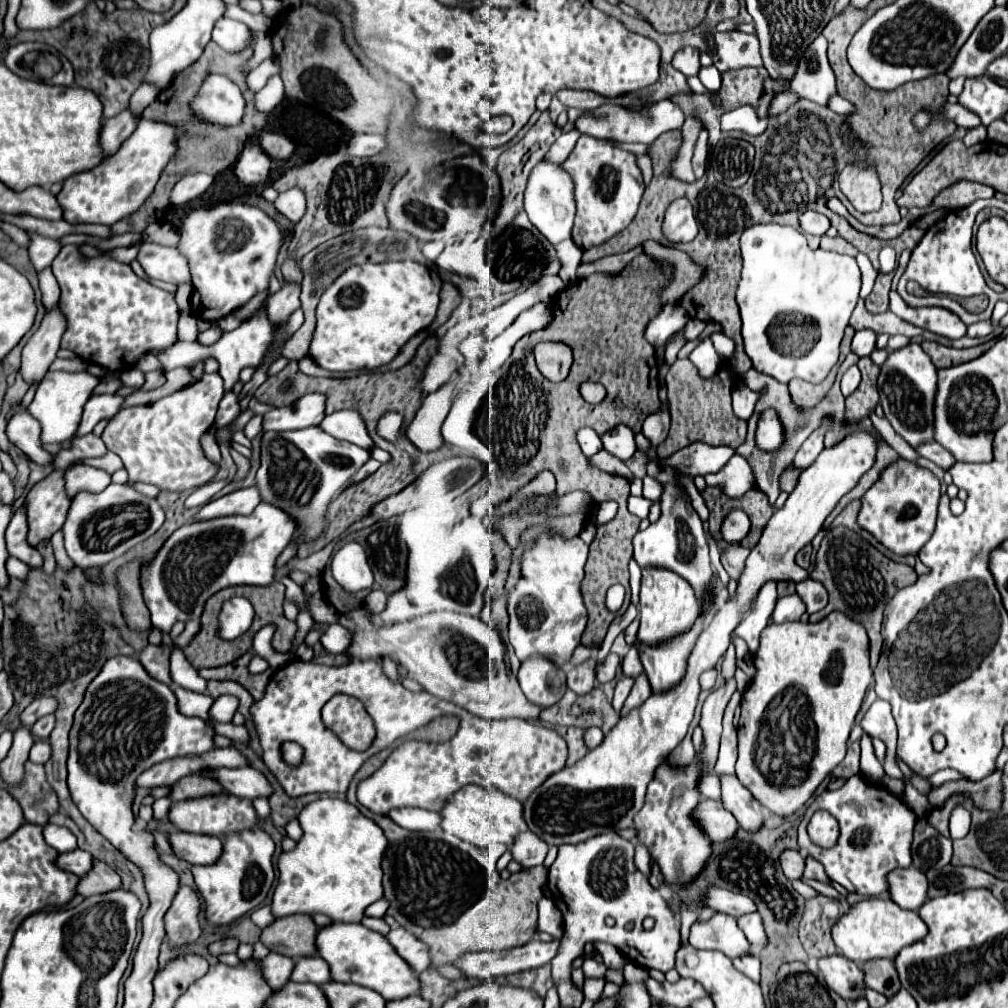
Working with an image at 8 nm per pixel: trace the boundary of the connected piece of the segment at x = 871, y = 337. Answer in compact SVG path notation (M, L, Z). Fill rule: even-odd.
M859 330L855 332L851 350L859 356L869 356L875 350L875 342L877 342L877 334L873 330Z

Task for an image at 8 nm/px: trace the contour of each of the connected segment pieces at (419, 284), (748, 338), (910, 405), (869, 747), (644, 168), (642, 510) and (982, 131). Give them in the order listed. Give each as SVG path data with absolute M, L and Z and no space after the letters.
M403 260L403 262L383 262L383 264L361 264L345 270L333 284L329 284L317 306L317 328L309 348L309 356L325 370L333 372L349 372L349 370L373 370L389 364L401 346L421 330L429 328L437 306L439 306L439 290L441 278L437 270Z
M759 224L747 228L741 236L741 256L743 270L737 286L737 304L743 318L745 352L753 360L753 368L783 384L787 384L791 378L801 378L811 384L823 382L839 358L843 332L859 300L861 272L855 258L821 248L811 250L801 232L781 224Z
M909 344L897 352L891 352L887 362L881 364L877 382L881 394L881 406L885 418L891 422L897 434L901 434L913 448L935 438L935 396L937 396L937 368L921 346Z
M863 734L863 738L861 738L861 770L865 772L865 776L869 776L873 780L879 780L881 776L885 776L885 770L883 770L881 762L877 762L871 738L867 734Z
M637 155L637 164L642 172L643 180L648 185L652 179L652 161L647 155Z
M629 496L628 498L628 510L631 514L638 516L641 520L646 519L649 514L649 510L654 502L644 498L643 496Z
M983 124L977 126L977 128L969 128L967 134L965 134L965 138L963 138L965 146L975 146L975 144L979 144L983 140L987 140L987 128Z

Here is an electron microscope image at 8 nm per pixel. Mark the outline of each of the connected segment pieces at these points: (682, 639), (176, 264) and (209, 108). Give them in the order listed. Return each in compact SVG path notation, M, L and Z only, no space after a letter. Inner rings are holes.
M699 616L695 626L689 632L685 632L685 636L677 636L677 640L671 640L669 644L639 646L645 674L655 694L667 692L683 680L687 672L689 654L703 628L705 628L705 616Z
M143 242L137 260L145 268L145 272L155 280L171 282L177 286L191 284L189 260L177 248Z
M207 76L191 100L191 110L201 122L217 126L239 126L245 114L241 88L225 76Z

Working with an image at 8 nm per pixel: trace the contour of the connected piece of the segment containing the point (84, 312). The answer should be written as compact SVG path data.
M63 246L59 256L53 260L53 274L61 286L59 304L67 316L67 332L63 334L61 348L69 348L83 360L99 364L109 372L123 372L129 370L143 352L151 348L169 348L177 342L179 312L175 296L141 280L129 264L115 262L109 256L85 258L77 252L77 246Z

